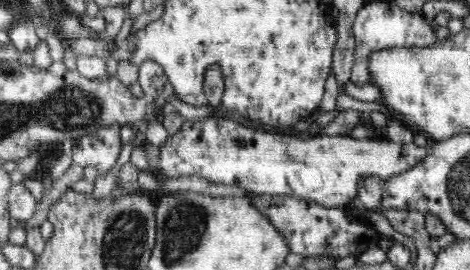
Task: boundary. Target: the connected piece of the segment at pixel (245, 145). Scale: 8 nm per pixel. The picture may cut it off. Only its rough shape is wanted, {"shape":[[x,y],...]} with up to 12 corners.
{"shape":[[184,120],[160,175],[347,207],[429,147]]}

